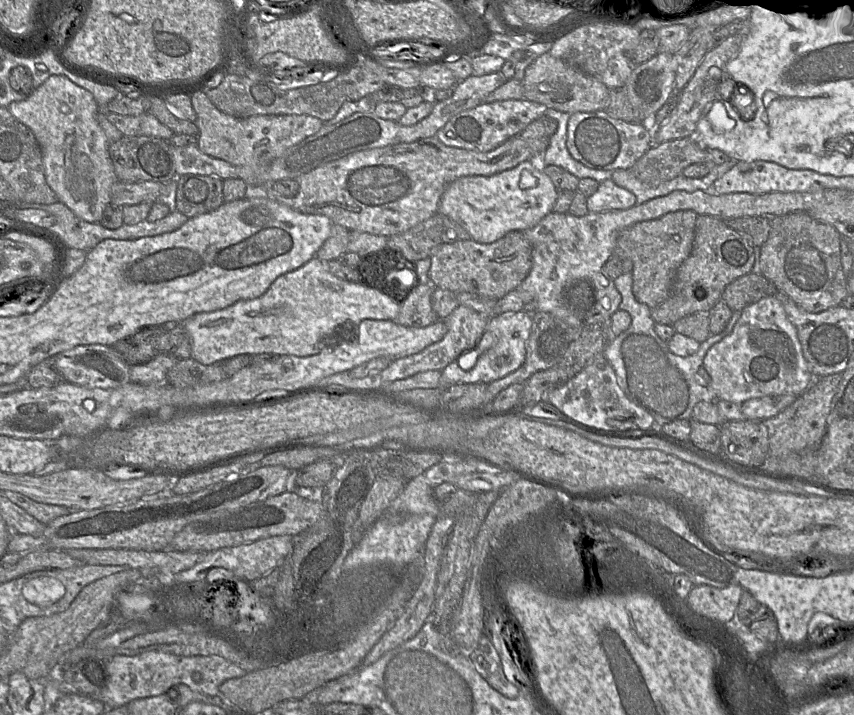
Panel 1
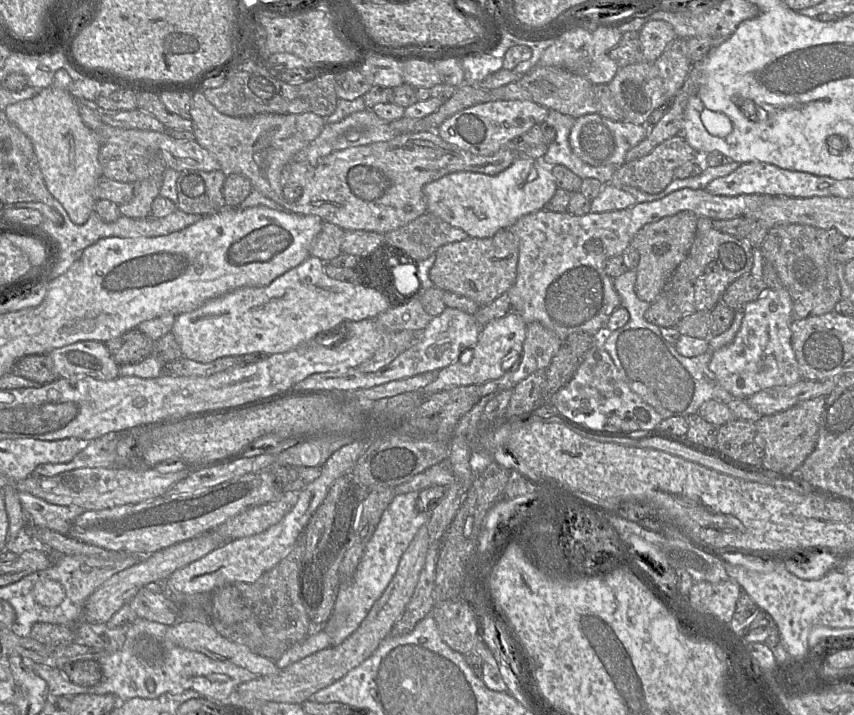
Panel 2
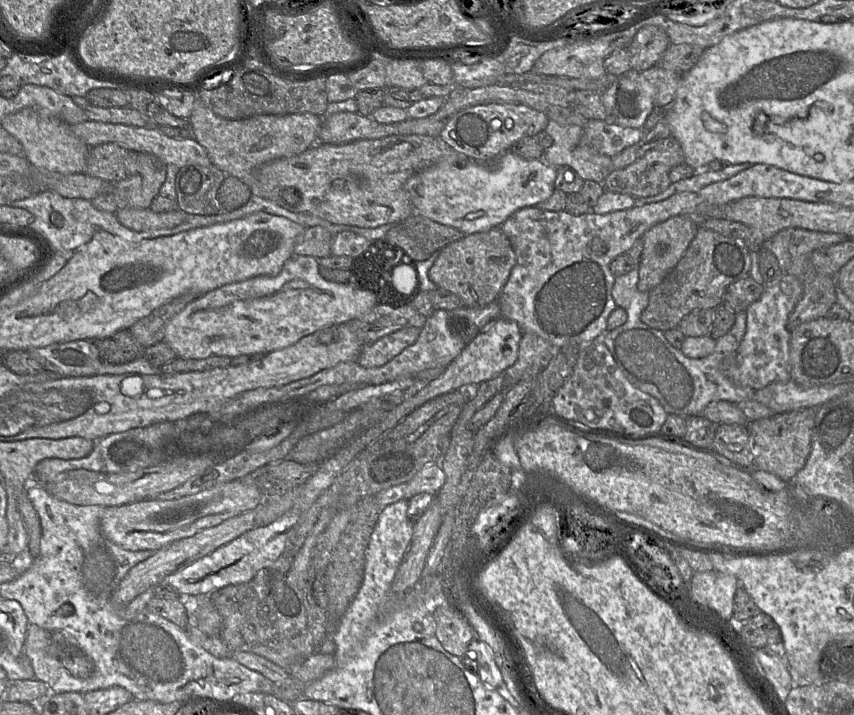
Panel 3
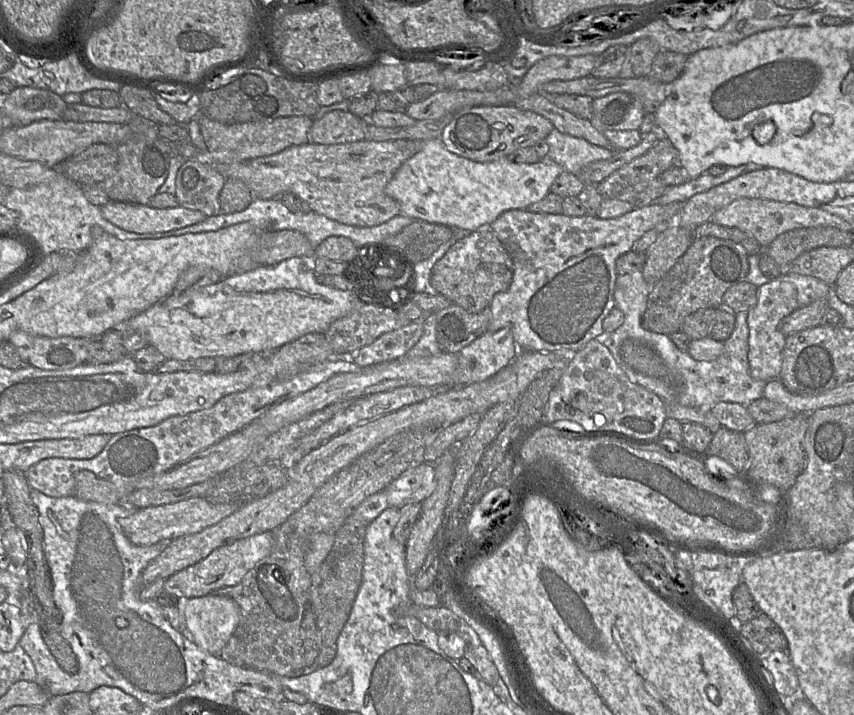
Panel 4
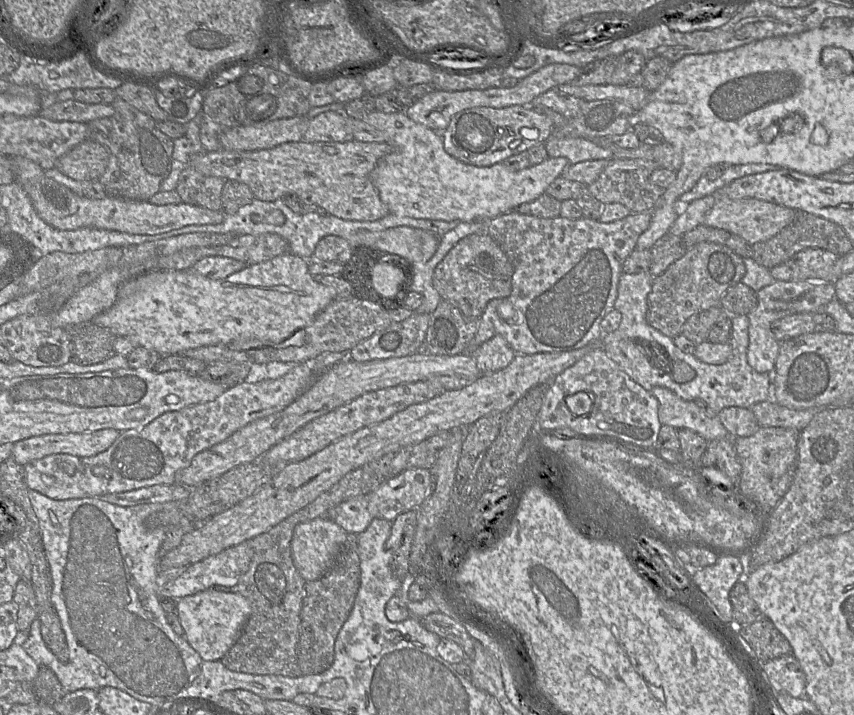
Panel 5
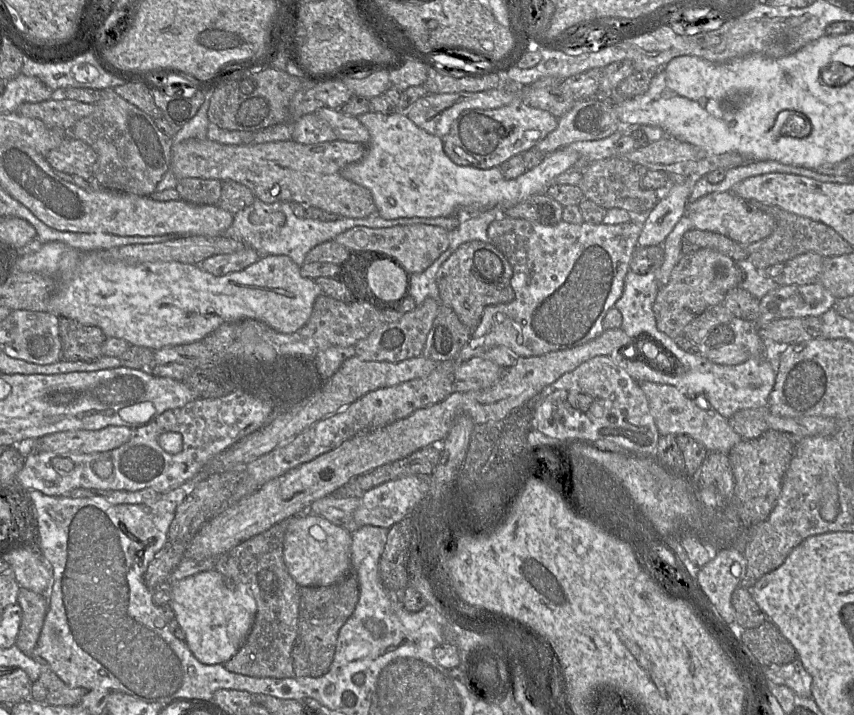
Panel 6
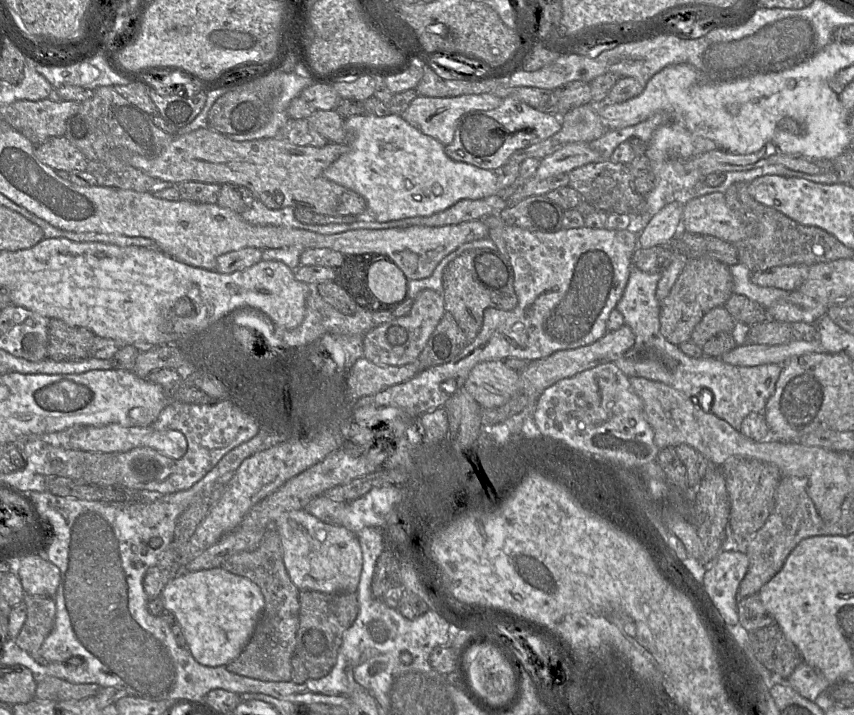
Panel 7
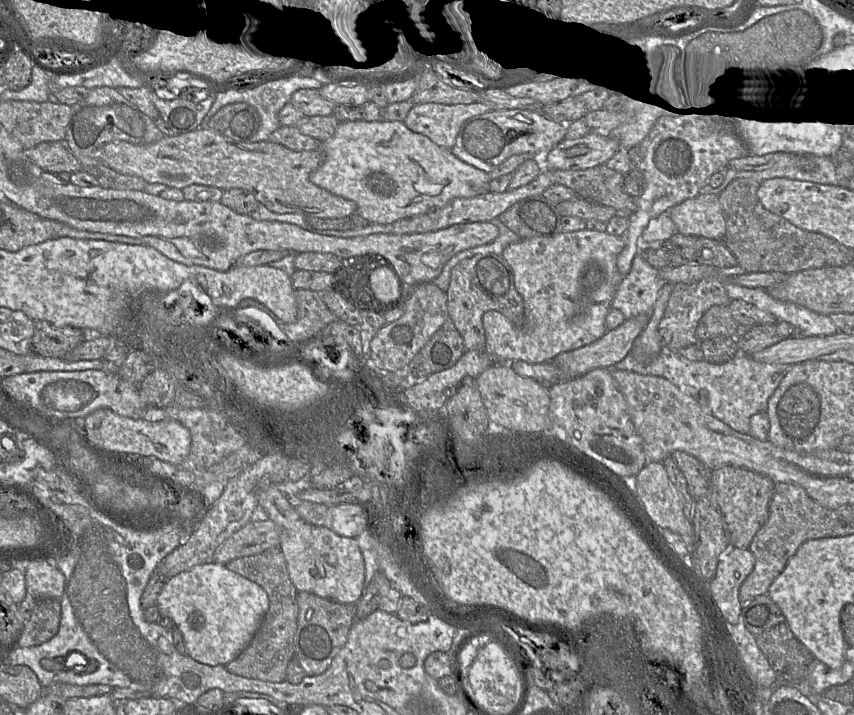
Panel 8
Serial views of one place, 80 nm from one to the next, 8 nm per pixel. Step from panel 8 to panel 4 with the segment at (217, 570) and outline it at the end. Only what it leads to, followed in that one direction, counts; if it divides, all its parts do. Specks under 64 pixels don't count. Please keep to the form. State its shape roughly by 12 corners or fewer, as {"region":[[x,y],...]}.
{"region":[[229,597],[188,598],[192,641],[219,656],[239,623]]}

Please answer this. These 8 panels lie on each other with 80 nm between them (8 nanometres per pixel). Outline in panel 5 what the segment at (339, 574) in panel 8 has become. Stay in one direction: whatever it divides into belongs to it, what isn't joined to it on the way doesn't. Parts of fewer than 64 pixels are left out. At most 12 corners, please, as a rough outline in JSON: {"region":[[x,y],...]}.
{"region":[[331,518],[299,523],[293,563],[306,581],[322,577],[348,533]]}

